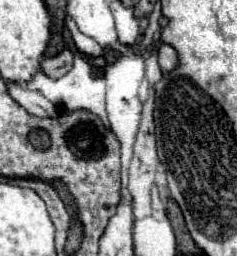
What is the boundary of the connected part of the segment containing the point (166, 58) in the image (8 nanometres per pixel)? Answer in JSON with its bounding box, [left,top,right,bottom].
[157,44,177,72]

